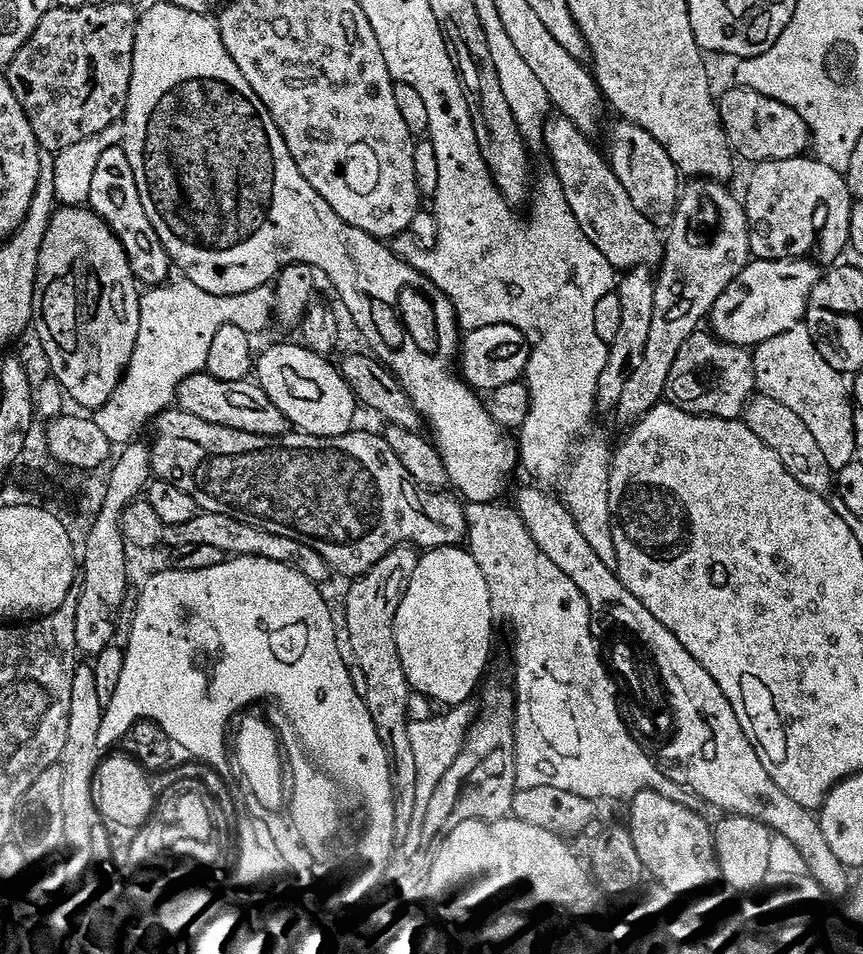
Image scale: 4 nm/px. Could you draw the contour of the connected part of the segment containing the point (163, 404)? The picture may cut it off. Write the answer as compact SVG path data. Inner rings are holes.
M172 278L159 286L149 287L140 298L138 338L134 342L130 362L124 367L124 374L120 377L114 394L110 394L110 398L106 398L106 402L101 408L95 409L94 419L98 430L102 430L102 434L106 434L106 438L113 446L128 444L134 436L132 431L143 420L149 421L173 403L175 390L182 382L182 378L195 372L204 371L210 338L214 338L214 334L218 334L218 326L229 324L238 326L238 330L243 332L255 334L267 326L268 316L270 320L273 312L274 292L268 286L246 290L242 294L226 294L225 296L210 294L206 290L202 290L202 286L194 286L194 282L183 278Z

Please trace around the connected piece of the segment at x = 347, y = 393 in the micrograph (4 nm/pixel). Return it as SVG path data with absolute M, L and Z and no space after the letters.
M303 343L272 344L254 360L254 376L260 389L287 418L293 429L311 436L341 436L353 427L358 401L348 383L340 377L331 359L314 353Z

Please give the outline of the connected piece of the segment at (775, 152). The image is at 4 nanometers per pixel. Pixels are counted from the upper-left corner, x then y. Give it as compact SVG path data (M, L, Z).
M743 86L731 87L719 93L718 107L724 131L728 133L728 145L739 159L741 156L744 160L752 160L753 165L758 165L767 160L802 156L809 151L810 133L798 110L766 94L758 94L758 90Z

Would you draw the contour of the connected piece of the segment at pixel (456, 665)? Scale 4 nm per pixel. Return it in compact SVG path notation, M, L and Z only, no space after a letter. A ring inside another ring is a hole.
M460 546L427 549L404 586L394 618L398 658L409 685L429 701L463 705L492 652L492 614L490 590L471 554Z

